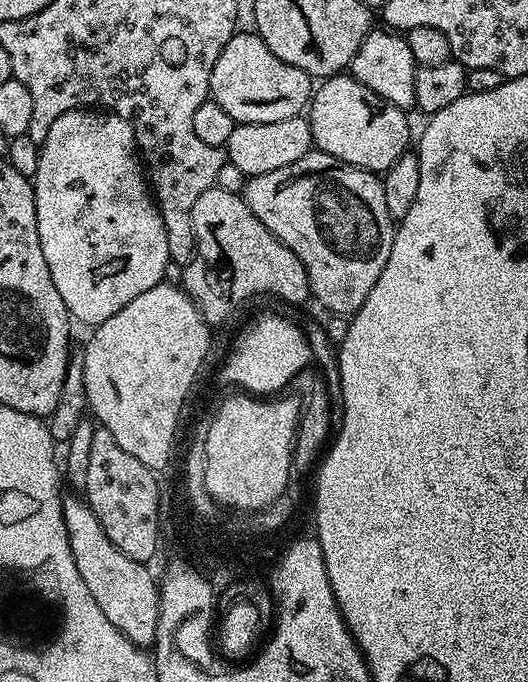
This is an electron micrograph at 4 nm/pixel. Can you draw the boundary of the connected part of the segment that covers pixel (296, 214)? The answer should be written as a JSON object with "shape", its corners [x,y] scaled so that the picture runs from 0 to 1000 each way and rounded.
{"shape":[[[661,240],[614,246],[608,252],[583,252],[545,264],[540,249],[511,249],[464,262],[458,286],[473,308],[544,361],[572,384],[583,403],[583,427],[589,438],[600,440],[623,459],[665,465],[693,443],[716,402],[739,378],[752,330],[739,308],[731,308],[731,284],[725,262],[714,254],[695,252]]]}

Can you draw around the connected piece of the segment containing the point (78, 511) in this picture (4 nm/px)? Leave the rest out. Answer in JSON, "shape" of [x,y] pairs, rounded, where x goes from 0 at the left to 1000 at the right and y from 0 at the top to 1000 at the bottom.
{"shape":[[[129,724],[119,729],[119,736],[117,760],[125,768],[133,812],[140,815],[140,830],[148,830],[148,842],[155,842],[155,853],[163,853],[163,865],[170,865],[193,900],[208,906],[212,916],[246,943],[259,947],[294,946],[303,899],[297,846],[288,846],[278,826],[231,812],[231,806],[223,806],[223,801],[201,789],[201,777],[193,777],[193,765],[186,765],[165,732]]]}

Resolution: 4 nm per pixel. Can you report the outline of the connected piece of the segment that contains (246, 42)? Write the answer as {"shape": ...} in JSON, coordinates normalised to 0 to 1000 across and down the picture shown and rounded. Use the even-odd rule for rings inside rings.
{"shape":[[[455,44],[428,62],[420,79],[413,79],[394,133],[400,145],[449,182],[534,179],[570,169],[585,157],[595,139],[595,117],[583,107],[564,103],[564,97],[534,91],[483,45]]]}

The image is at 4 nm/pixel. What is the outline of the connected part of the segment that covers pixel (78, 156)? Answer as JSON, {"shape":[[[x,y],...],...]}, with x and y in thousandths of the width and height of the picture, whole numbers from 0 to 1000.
{"shape":[[[134,158],[125,167],[102,173],[102,185],[95,185],[95,196],[87,196],[76,213],[72,249],[64,260],[68,279],[68,318],[72,320],[72,349],[80,355],[80,372],[87,372],[87,390],[95,390],[95,408],[102,408],[102,419],[110,419],[110,431],[117,431],[117,443],[125,443],[125,455],[138,471],[153,469],[165,478],[180,478],[201,472],[231,449],[254,443],[261,431],[277,431],[292,418],[313,409],[311,397],[322,393],[318,380],[318,356],[314,355],[314,331],[307,326],[303,305],[295,301],[284,271],[277,262],[277,248],[258,214],[254,191],[246,179],[239,179],[218,164],[203,161],[169,161],[167,158]]]}

